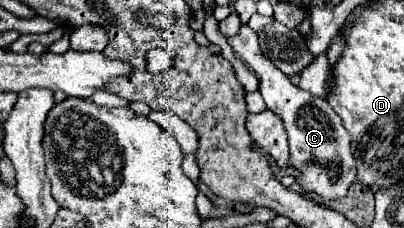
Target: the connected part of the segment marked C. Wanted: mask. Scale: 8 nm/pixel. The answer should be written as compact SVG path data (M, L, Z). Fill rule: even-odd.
M243 24L239 34L229 38L227 42L231 44L235 56L241 58L259 76L259 92L267 108L281 116L289 136L291 166L295 166L303 174L303 178L299 180L301 186L307 192L315 192L325 198L343 198L349 184L355 180L355 158L351 152L349 132L345 130L341 118L327 104L325 98L317 98L301 90L287 76L283 76L283 72L279 72L279 68L275 68L275 64L265 58L259 46L259 36L247 24Z

